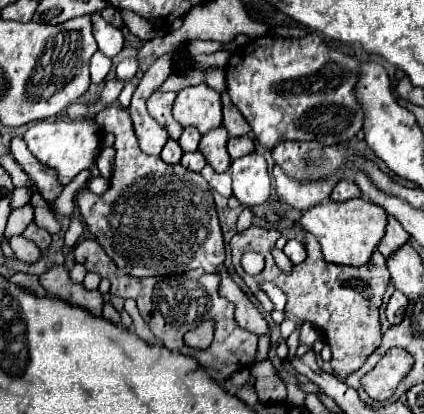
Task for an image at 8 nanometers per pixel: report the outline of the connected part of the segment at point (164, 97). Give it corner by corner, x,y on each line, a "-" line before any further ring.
156,92
148,100
148,112
150,116
168,130
172,140
178,140
182,134
182,126
172,118
172,104
174,104
176,92

